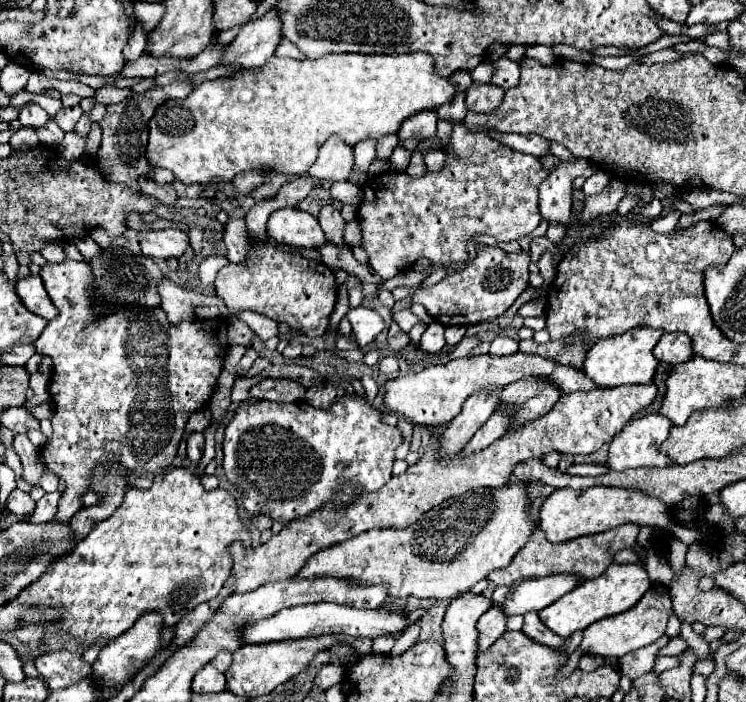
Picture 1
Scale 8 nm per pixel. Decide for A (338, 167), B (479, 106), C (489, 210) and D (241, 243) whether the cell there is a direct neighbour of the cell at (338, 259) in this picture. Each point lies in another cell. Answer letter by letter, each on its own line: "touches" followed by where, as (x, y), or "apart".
A: apart
B: apart
C: touches (375, 270)
D: apart

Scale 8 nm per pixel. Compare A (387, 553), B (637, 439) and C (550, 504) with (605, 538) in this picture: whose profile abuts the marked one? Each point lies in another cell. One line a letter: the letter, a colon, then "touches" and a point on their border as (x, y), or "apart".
A: touches (513, 556)
B: apart
C: touches (584, 535)

